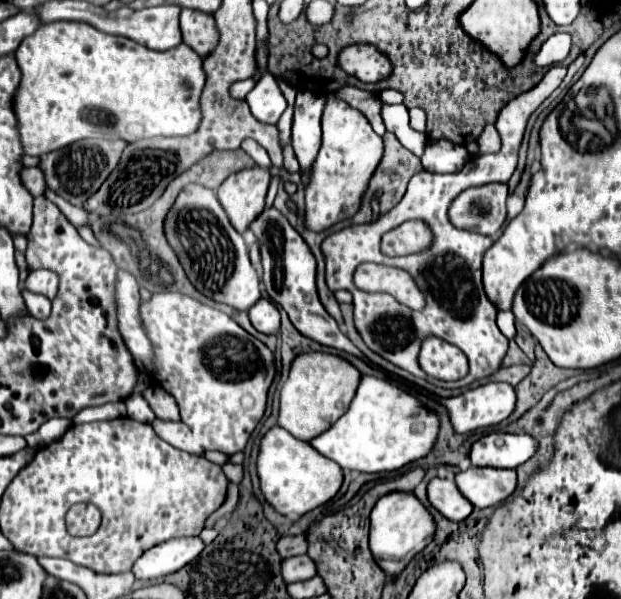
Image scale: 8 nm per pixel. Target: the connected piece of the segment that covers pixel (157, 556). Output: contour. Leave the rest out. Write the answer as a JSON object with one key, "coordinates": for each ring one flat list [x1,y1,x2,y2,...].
{"coordinates":[[199,537,191,539,171,539,167,543,159,543,157,547,151,547,143,557,135,561,131,567,131,573,139,581,151,581,165,577,169,573,179,571,189,561,193,561,203,551,203,541]]}

